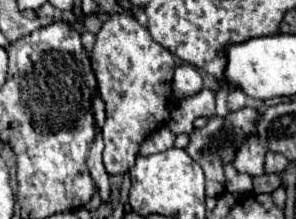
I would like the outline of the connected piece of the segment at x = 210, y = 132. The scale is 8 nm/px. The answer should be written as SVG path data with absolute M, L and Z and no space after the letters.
M241 108L237 112L231 112L227 118L213 116L213 118L209 118L207 126L191 132L191 142L189 142L189 146L185 150L187 150L187 154L195 162L199 162L203 166L203 172L205 172L205 192L207 192L207 196L217 198L217 196L221 196L225 192L223 166L225 164L231 164L233 158L235 158L235 152L243 144L243 140L249 134L255 134L255 118L259 118L257 110L253 110L253 108Z

